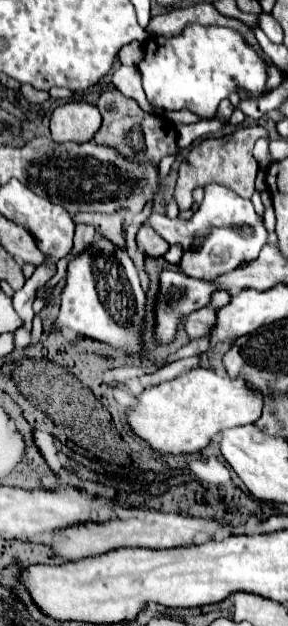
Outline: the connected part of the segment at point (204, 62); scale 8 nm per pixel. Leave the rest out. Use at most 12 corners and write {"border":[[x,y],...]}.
{"border":[[225,27],[151,35],[139,63],[157,111],[213,119],[265,65]]}

